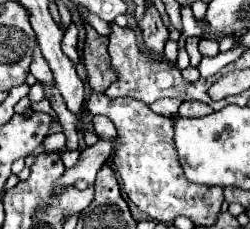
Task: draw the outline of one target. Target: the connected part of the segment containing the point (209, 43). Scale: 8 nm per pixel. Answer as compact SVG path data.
M202 37L200 39L200 53L202 55L218 55L218 39L214 37Z

